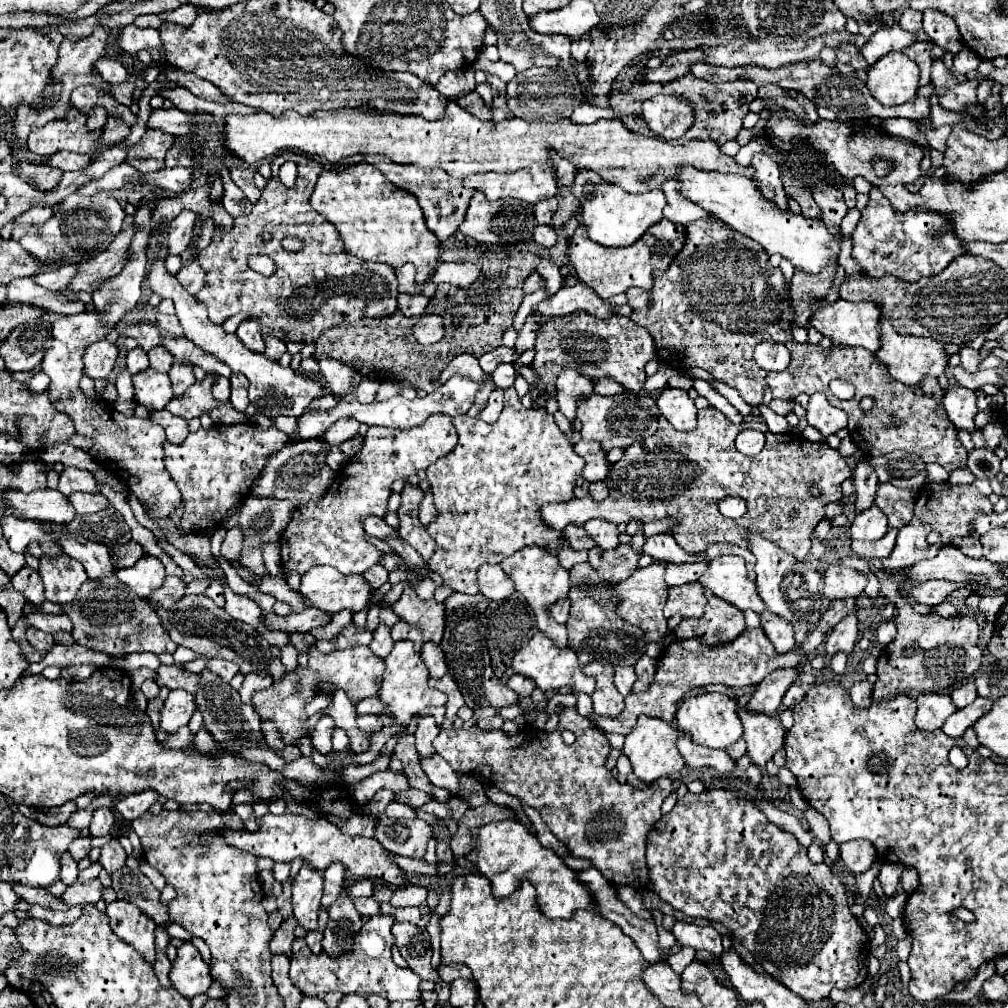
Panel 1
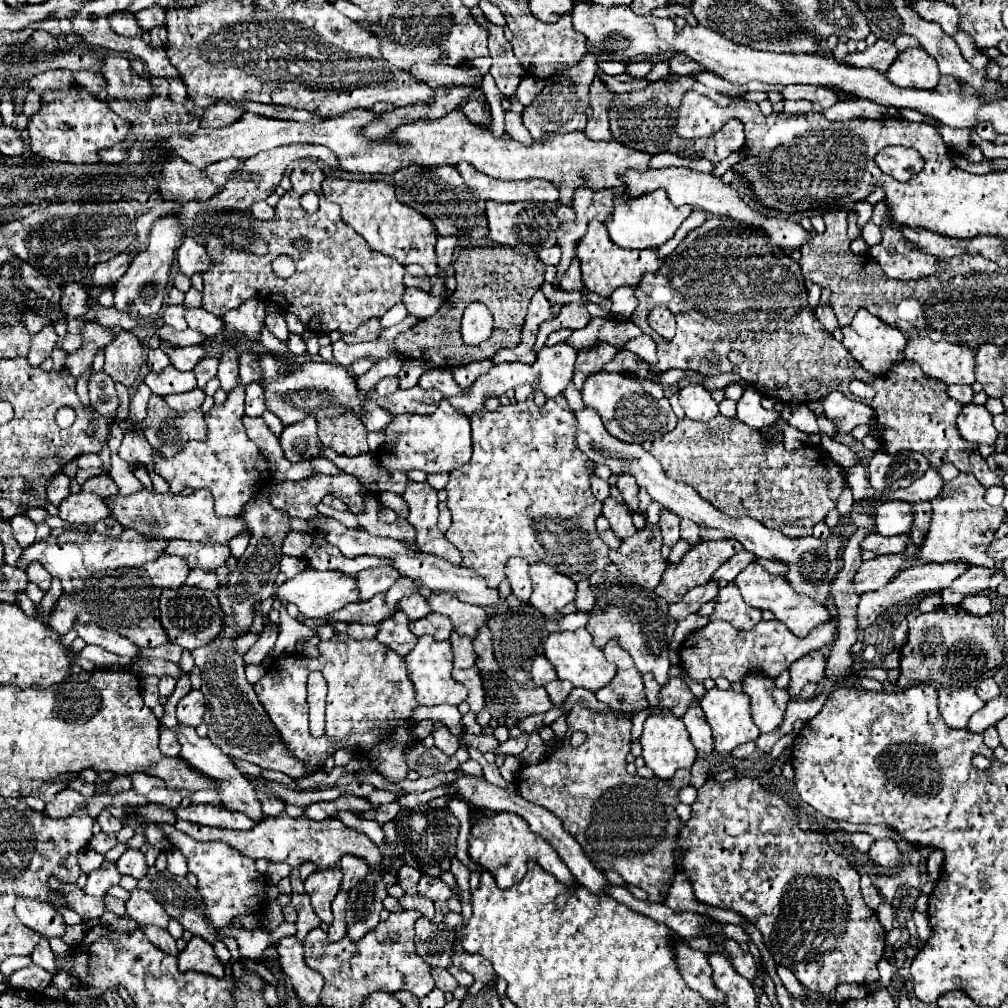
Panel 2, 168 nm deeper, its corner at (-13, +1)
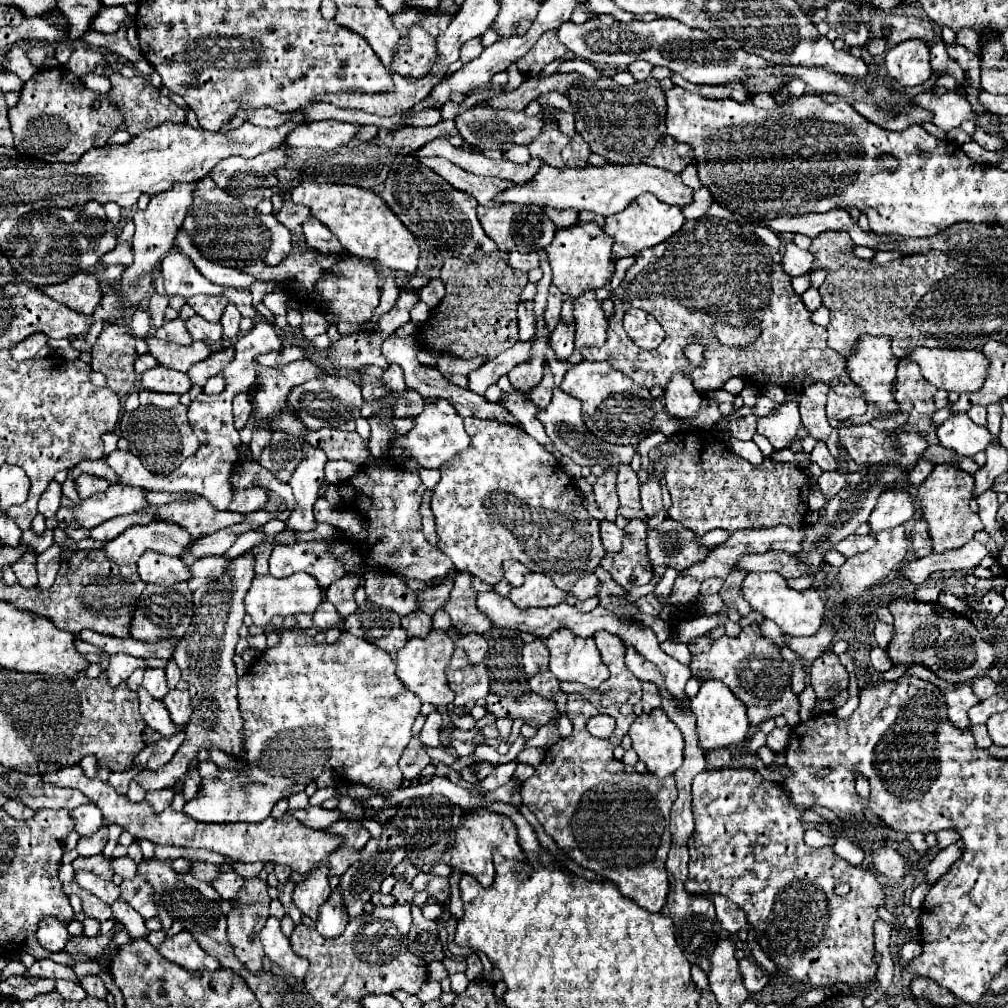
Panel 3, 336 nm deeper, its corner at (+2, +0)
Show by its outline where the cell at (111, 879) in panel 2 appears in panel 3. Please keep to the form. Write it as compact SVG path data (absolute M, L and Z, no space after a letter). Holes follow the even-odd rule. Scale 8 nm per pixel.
M96 855L96 857L78 857L72 861L74 869L88 869L96 875L100 875L102 879L112 879L114 871L110 867L110 859L106 859L104 855Z

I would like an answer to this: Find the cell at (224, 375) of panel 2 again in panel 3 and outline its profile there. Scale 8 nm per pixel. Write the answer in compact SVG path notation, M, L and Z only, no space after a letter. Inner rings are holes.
M230 303L230 305L226 307L226 311L224 311L222 319L220 319L220 323L222 323L222 327L224 327L224 339L234 339L234 337L238 335L240 319L242 319L240 311L236 309L236 305L234 305L234 303Z

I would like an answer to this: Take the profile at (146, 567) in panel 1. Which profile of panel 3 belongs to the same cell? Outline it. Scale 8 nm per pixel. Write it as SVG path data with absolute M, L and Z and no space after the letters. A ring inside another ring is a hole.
M146 551L140 557L138 573L144 583L154 583L154 585L164 585L164 587L188 581L192 577L190 567L184 565L182 559L160 555L154 551Z

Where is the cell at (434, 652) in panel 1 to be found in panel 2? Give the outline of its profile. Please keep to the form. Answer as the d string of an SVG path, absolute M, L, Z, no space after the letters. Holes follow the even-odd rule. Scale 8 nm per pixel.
M451 632L451 646L453 646L453 668L471 668L477 654L473 652L473 644L469 636L461 636Z

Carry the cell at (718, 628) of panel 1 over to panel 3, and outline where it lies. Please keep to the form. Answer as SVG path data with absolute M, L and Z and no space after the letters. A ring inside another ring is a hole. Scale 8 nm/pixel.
M736 569L736 571L732 571L732 573L730 573L730 577L726 579L726 583L724 583L724 587L722 587L722 591L720 591L720 595L722 595L724 603L726 603L728 607L736 607L736 609L740 611L740 615L742 615L742 617L746 617L746 615L752 611L750 603L746 603L746 601L744 601L744 597L740 595L740 587L742 587L744 575L748 575L748 571L738 571L738 569Z

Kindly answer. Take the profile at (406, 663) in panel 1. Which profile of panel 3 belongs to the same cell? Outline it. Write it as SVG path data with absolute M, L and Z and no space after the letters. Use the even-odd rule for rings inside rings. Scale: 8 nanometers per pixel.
M438 629L428 633L426 637L410 637L406 647L398 651L396 675L406 685L406 689L418 695L422 701L432 703L434 707L446 707L454 701L454 693L446 683L446 671L444 671L450 665L452 653L454 653L454 643L446 631Z

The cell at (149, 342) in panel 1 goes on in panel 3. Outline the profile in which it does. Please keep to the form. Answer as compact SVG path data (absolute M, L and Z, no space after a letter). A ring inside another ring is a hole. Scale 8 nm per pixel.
M174 319L170 323L164 323L160 329L156 329L156 337L166 339L166 341L174 341L174 343L180 343L180 345L192 343L192 335L184 327L182 319Z

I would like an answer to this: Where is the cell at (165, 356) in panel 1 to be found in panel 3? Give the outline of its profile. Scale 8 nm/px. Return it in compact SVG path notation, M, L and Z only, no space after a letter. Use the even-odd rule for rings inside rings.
M156 337L146 339L150 353L158 359L160 365L186 373L194 363L204 361L212 353L212 345L206 341L194 341L190 345L178 345L172 341L160 341Z

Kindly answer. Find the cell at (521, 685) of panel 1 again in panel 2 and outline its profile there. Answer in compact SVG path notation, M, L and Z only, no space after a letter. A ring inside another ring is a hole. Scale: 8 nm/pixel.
M537 656L533 660L533 666L531 666L531 680L535 682L535 686L545 686L549 682L553 682L557 678L553 666L547 662L545 656Z

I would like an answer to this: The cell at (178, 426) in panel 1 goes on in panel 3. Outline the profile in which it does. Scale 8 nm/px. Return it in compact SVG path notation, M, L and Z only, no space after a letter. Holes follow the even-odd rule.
M140 405L132 413L122 413L118 421L118 435L126 437L130 451L142 461L142 465L152 473L172 473L188 455L196 453L198 439L186 417L188 407L176 405L174 409L158 409Z

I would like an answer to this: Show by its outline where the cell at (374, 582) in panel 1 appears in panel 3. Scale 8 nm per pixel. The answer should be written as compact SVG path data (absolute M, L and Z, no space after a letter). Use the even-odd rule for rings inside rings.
M344 575L342 579L334 581L334 583L328 587L328 591L326 591L326 601L330 601L342 617L346 617L346 615L354 613L356 607L358 607L356 601L354 601L354 591L356 591L356 587L358 587L358 577L354 577L354 575Z

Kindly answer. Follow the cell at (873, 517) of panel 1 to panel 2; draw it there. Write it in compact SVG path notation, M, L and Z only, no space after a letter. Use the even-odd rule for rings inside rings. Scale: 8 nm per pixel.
M897 500L885 502L883 506L877 508L875 522L877 522L877 532L881 536L895 536L909 532L913 522L909 502L897 502Z

